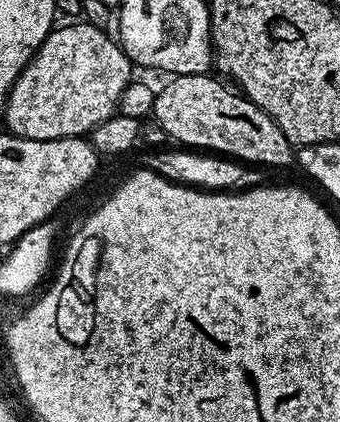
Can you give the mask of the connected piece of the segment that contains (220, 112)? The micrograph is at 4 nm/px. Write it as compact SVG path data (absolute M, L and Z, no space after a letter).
M196 73L195 75L183 75L182 77L174 76L172 79L166 80L169 81L166 83L162 89L159 89L157 93L157 98L155 99L155 103L153 104L152 116L155 118L156 124L161 125L163 127L163 131L165 132L166 138L175 140L174 142L180 143L185 147L192 147L197 151L212 151L217 155L224 155L229 159L236 159L241 163L248 163L253 167L270 167L269 165L289 165L293 161L293 153L295 153L294 146L290 145L289 141L283 135L283 131L279 131L279 127L275 122L273 122L270 117L267 116L264 111L260 109L255 103L251 103L248 97L242 95L240 92L234 91L224 80L218 79L213 75L206 75L203 73Z

